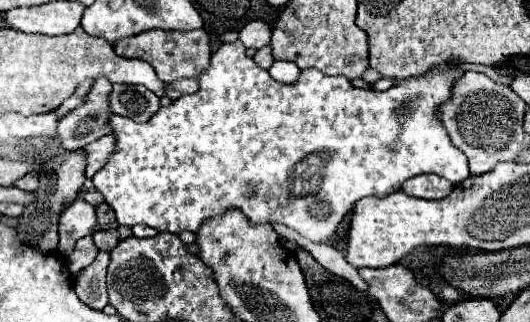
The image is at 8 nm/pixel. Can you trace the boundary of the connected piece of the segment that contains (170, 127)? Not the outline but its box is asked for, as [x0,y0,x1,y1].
[93,41,471,245]

